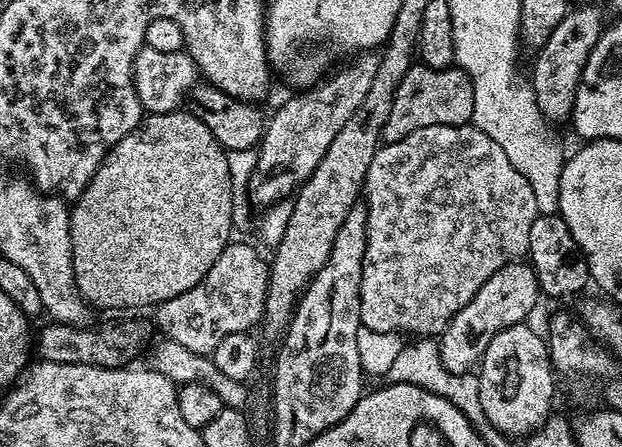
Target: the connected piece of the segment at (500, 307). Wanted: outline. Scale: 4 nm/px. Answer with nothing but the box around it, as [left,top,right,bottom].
[438,261,542,375]

